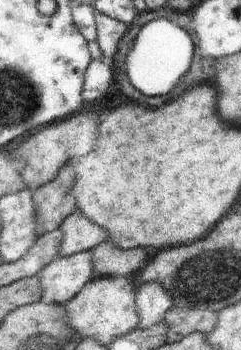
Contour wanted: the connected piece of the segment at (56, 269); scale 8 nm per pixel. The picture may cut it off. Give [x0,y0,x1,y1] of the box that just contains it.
[39,250,94,304]

